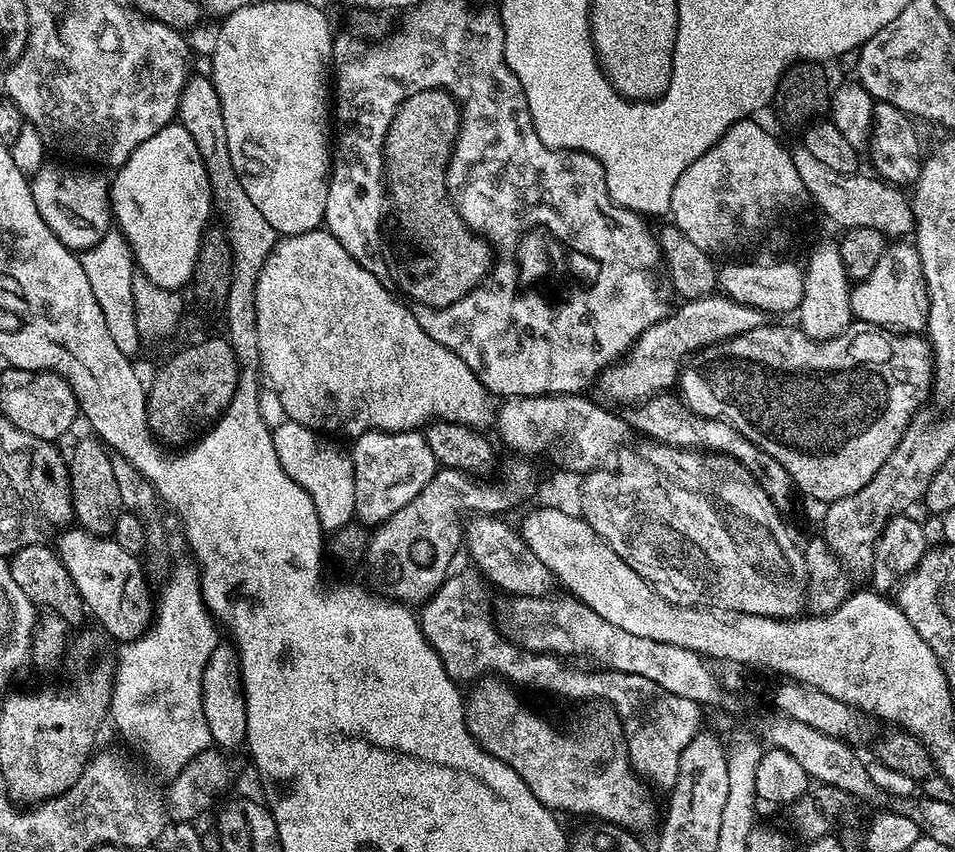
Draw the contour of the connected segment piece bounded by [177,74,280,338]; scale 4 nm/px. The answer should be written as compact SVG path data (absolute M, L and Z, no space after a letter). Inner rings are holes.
M191 75L187 86L183 90L179 102L177 121L183 125L185 135L189 136L192 144L198 147L202 156L203 165L206 166L207 177L210 178L209 193L213 201L215 211L224 218L224 229L232 246L233 252L233 276L229 288L229 295L224 307L227 335L248 336L254 338L256 328L256 284L258 274L266 258L273 250L273 246L280 238L270 222L259 213L244 191L241 180L234 170L234 164L230 159L230 148L226 144L226 124L222 119L220 96L216 92L211 79L207 76Z

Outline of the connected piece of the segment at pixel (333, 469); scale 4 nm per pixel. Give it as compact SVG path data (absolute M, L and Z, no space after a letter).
M287 418L283 419L276 428L273 427L271 433L274 450L278 454L282 468L286 470L286 474L290 475L290 478L298 482L310 494L315 510L318 511L320 525L324 530L333 532L351 523L356 510L354 506L354 468L351 453L347 449L342 450L338 445L328 441L331 439L325 435Z

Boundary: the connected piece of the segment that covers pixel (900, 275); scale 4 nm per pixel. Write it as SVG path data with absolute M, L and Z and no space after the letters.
M908 242L891 243L871 274L851 289L851 310L853 317L861 319L861 323L886 328L898 324L904 327L901 329L916 334L927 327L929 296L925 275L922 274L921 256L915 245L904 243Z

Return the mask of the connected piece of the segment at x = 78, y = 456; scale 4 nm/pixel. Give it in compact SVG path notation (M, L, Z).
M95 437L77 442L68 454L68 482L72 494L73 515L77 525L95 536L108 536L114 531L124 507L107 447Z

